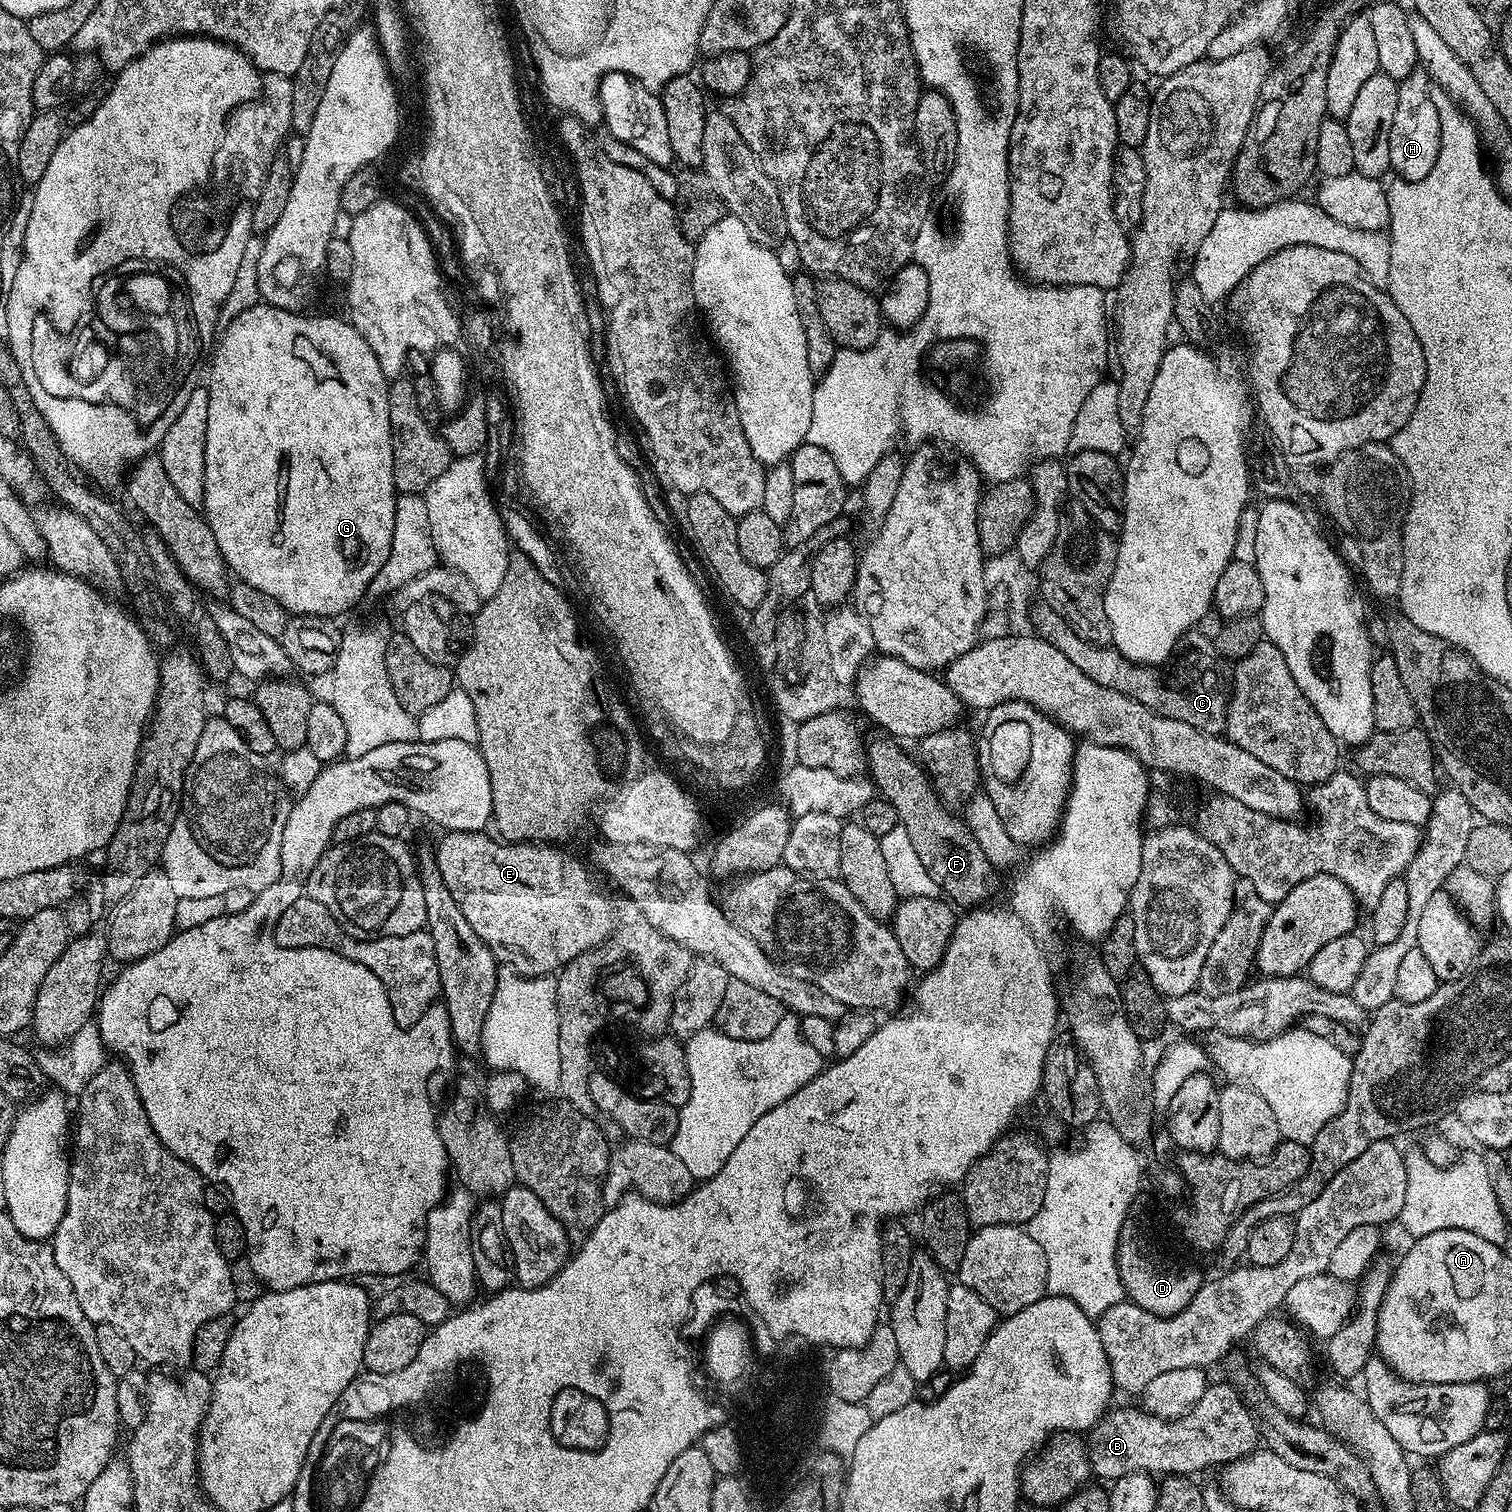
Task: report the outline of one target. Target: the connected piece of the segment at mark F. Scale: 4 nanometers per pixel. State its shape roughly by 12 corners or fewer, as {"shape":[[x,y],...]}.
{"shape":[[887,734],[867,775],[941,893],[964,910],[1000,888],[963,819]]}

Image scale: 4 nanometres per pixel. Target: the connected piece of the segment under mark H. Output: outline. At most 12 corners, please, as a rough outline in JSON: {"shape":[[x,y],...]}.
{"shape":[[1421,67],[1398,83],[1390,169],[1418,182],[1434,170],[1442,122]]}

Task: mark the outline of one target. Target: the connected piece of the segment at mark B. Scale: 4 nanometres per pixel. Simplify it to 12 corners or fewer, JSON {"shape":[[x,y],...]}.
{"shape":[[1209,1383],[1176,1420],[1105,1412],[1093,1473],[1192,1476],[1258,1444],[1240,1391]]}

